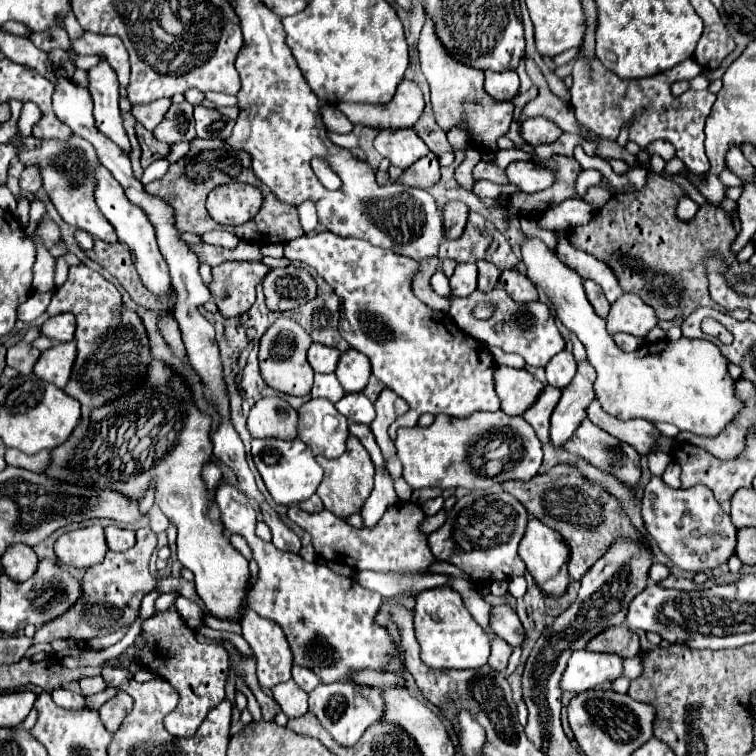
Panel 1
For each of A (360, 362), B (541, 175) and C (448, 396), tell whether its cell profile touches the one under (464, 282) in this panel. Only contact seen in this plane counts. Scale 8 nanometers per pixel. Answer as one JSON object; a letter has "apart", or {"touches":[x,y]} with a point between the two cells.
{"A":"apart","B":"apart","C":"apart"}

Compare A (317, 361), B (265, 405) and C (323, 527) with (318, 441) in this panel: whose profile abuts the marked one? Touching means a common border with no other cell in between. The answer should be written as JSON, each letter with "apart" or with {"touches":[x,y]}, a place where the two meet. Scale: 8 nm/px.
{"A":"apart","B":{"touches":[296,423]},"C":"apart"}

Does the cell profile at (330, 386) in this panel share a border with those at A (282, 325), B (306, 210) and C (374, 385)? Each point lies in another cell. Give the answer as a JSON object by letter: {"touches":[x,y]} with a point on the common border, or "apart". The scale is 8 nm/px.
{"A":{"touches":[312,383]},"B":"apart","C":"apart"}

